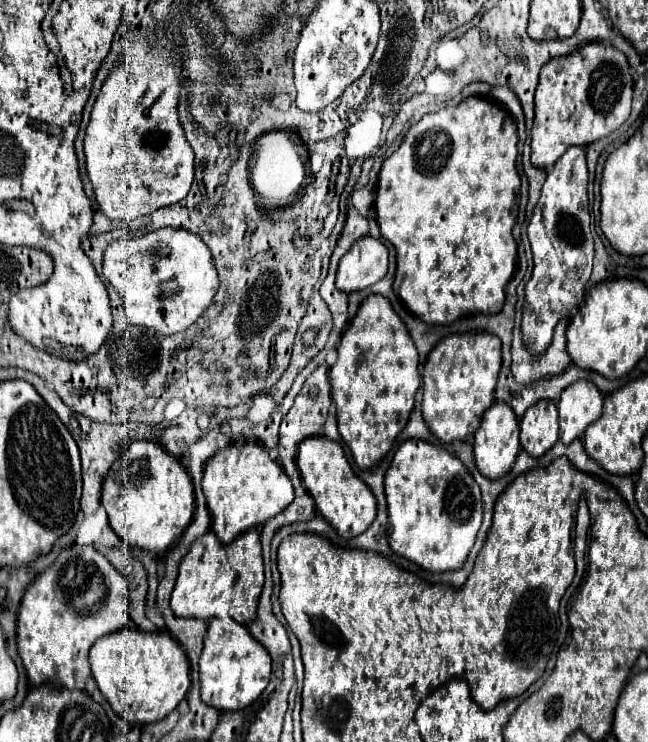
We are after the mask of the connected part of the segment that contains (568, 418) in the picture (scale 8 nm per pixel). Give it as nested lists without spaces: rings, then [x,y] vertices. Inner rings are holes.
[[[582,379],[566,387],[558,401],[560,441],[568,445],[574,439],[580,439],[586,427],[602,415],[602,401],[604,395],[590,381]]]

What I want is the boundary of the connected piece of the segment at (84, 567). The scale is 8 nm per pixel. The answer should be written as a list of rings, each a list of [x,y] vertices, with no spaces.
[[[76,543],[62,549],[56,561],[30,583],[18,611],[18,655],[32,685],[62,681],[68,689],[84,689],[90,677],[90,647],[96,639],[130,625],[126,599],[126,579],[100,551]]]

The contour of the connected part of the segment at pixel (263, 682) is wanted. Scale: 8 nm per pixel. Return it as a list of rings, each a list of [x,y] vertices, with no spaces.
[[[214,617],[208,621],[208,633],[204,637],[204,649],[200,655],[200,683],[202,701],[220,711],[244,709],[258,699],[270,681],[272,663],[268,651],[248,633],[244,625],[238,625],[230,617]]]

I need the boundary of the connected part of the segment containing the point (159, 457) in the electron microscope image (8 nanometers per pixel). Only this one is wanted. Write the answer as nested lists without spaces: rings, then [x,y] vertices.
[[[132,441],[128,451],[110,467],[102,489],[102,503],[114,531],[126,543],[152,553],[166,551],[190,525],[194,515],[194,487],[190,475],[174,455],[154,441]]]

